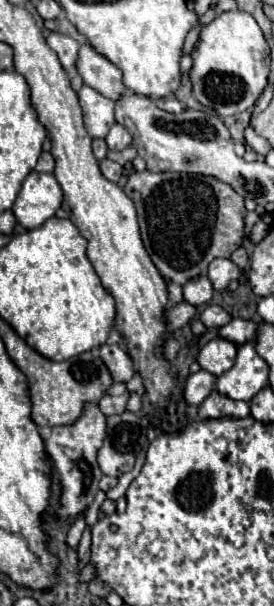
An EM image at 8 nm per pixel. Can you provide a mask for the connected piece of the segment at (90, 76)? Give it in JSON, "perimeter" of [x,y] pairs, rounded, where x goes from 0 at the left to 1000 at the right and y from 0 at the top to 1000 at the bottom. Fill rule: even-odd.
{"perimeter":[[[328,73],[292,76],[277,112],[285,112],[285,122],[299,125],[307,139],[343,145],[372,158],[423,165],[453,152],[445,119],[387,92],[350,86],[343,76],[328,76]]]}

